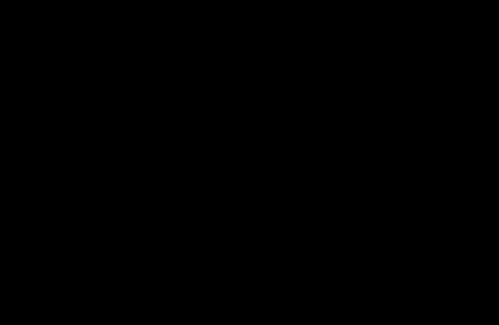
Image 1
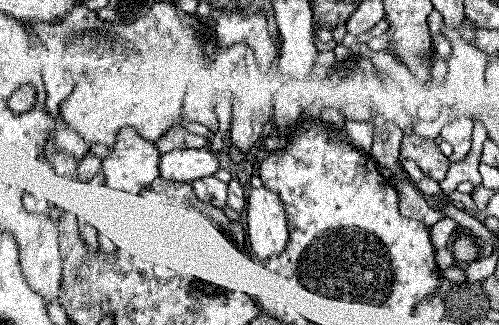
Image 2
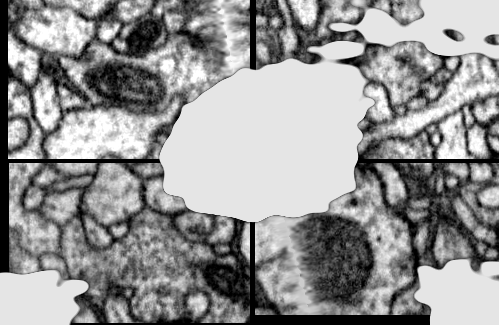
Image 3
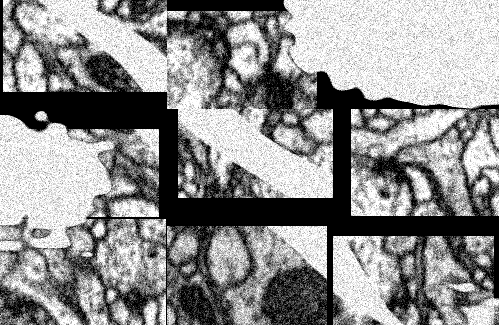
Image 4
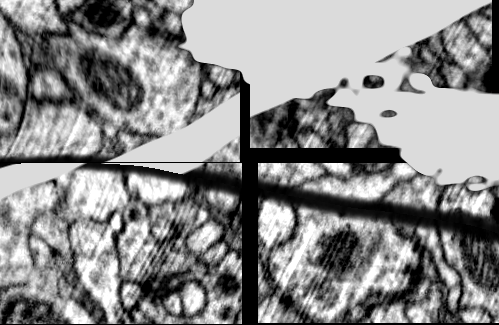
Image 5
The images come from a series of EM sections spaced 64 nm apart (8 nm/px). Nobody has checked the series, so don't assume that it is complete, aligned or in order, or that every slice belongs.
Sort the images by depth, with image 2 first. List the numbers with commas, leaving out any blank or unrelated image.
2, 3, 4, 5

